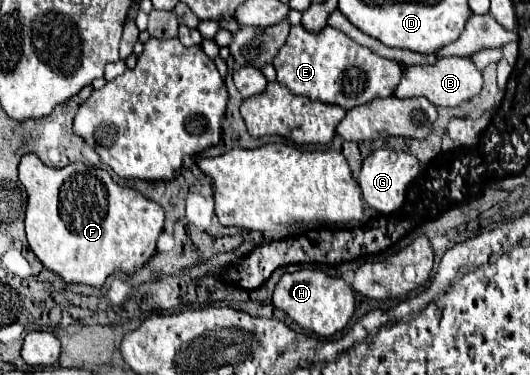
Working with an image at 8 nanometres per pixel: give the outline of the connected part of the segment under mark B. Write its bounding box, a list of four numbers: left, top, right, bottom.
[396,57,484,107]

